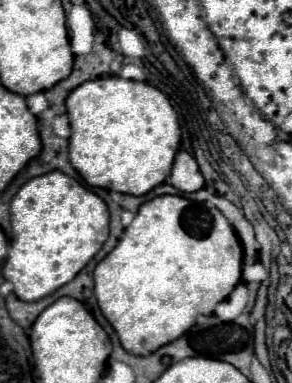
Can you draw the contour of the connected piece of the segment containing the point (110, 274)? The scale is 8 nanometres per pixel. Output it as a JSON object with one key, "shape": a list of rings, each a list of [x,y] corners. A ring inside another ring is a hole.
{"shape":[[[156,196],[144,202],[116,248],[94,270],[94,296],[106,320],[116,330],[126,352],[148,356],[160,346],[184,336],[196,316],[212,316],[216,304],[228,298],[242,276],[242,244],[220,210],[208,210],[184,196]]]}

